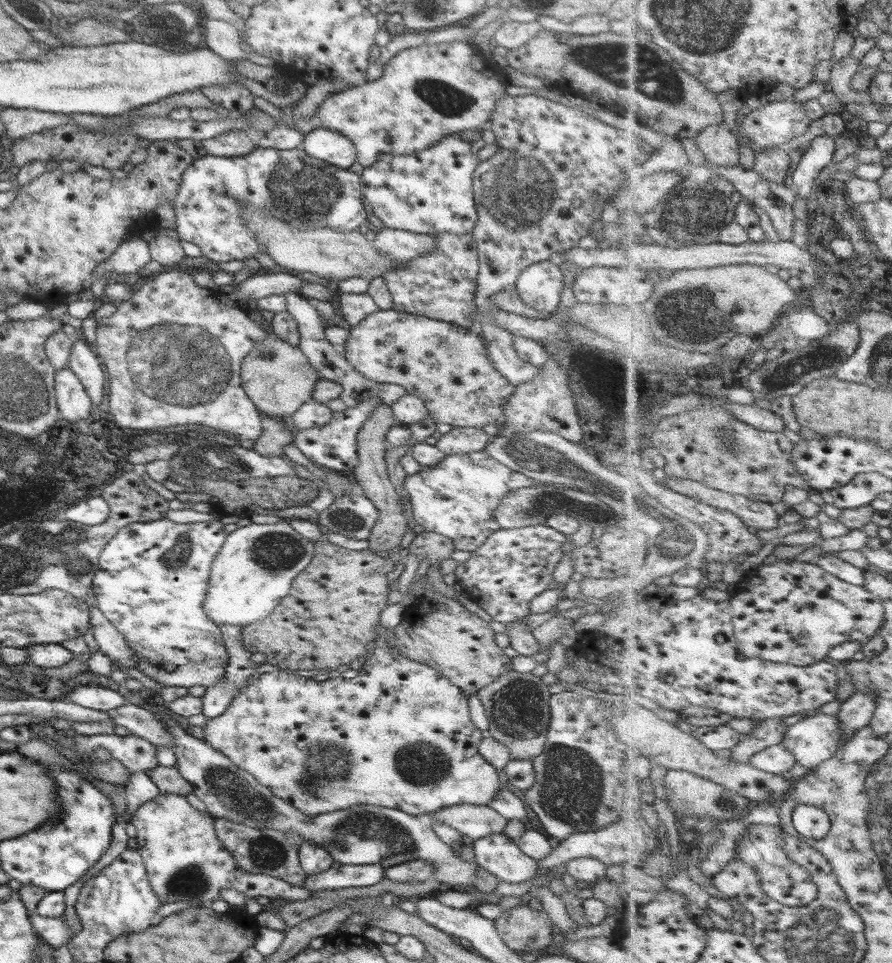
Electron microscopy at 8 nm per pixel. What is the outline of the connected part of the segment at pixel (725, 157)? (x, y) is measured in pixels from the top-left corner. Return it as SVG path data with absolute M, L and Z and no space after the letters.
M724 123L709 125L695 139L707 160L713 164L723 167L739 165L739 136Z

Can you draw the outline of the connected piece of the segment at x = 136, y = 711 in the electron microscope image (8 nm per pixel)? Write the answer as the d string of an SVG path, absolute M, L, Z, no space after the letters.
M125 702L119 708L106 713L113 725L123 726L131 735L140 737L153 746L162 746L173 750L173 739L155 714Z

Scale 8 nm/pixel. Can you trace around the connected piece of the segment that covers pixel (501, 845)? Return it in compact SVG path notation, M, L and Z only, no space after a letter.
M502 833L488 834L470 845L474 862L500 882L523 882L538 869L536 860L523 854L514 841Z

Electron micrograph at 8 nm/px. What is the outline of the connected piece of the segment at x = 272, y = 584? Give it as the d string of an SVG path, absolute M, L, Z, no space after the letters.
M287 520L237 527L226 535L210 562L202 611L218 627L230 624L241 628L260 622L288 595L293 577L307 569L313 555L314 543L295 532Z

